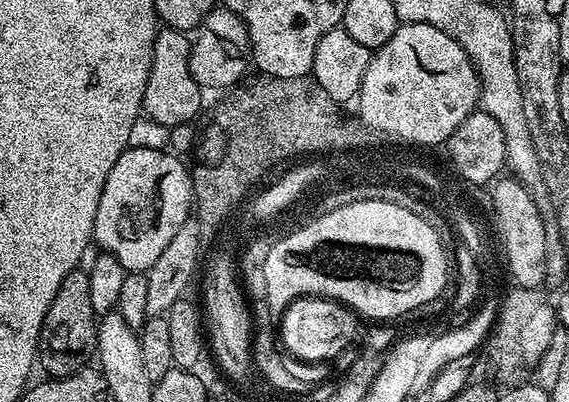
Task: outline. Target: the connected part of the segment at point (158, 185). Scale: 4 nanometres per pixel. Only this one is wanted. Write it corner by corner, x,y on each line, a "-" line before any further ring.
129,147
115,161
111,173
107,173
107,185
103,185
103,193
99,197
99,209
95,209
95,225
92,242
102,252
113,255
126,272
148,272
155,261
159,261
159,253
167,249
171,237
179,233
179,229
191,218
194,210
193,176
190,168
184,167
176,154
168,150
135,149

